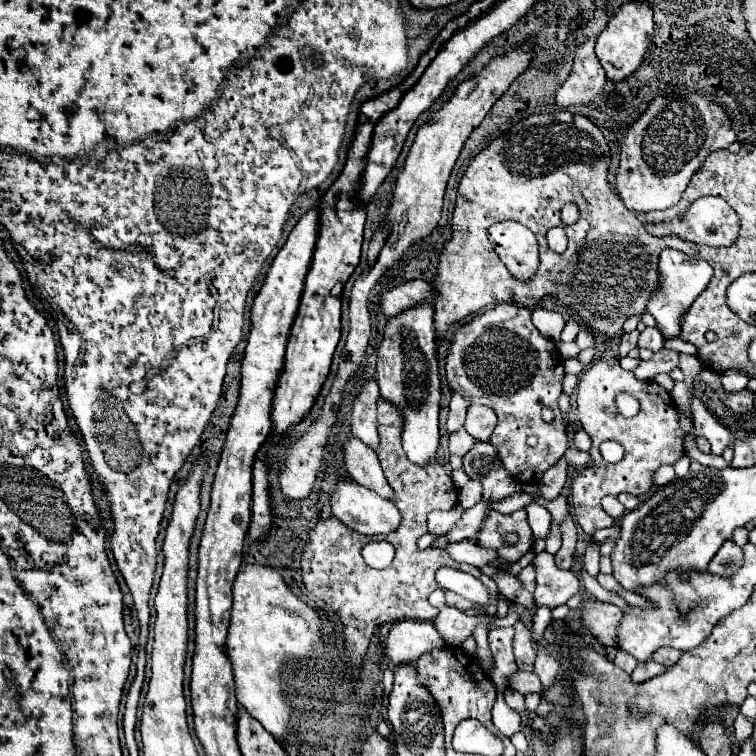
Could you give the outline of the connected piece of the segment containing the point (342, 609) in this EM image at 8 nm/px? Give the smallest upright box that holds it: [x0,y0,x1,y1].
[301,413,497,683]

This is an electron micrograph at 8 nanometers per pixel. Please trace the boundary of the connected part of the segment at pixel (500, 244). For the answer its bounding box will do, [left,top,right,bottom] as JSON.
[489,221,539,281]

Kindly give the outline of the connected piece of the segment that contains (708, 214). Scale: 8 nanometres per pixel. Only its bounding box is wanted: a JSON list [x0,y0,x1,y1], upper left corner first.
[645,197,739,247]

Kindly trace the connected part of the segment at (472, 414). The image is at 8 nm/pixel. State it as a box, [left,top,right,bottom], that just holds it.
[464,405,497,441]

